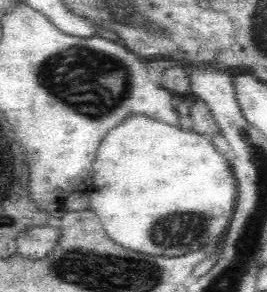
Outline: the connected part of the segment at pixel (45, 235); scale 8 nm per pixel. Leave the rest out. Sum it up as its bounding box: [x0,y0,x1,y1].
[16,227,60,259]

